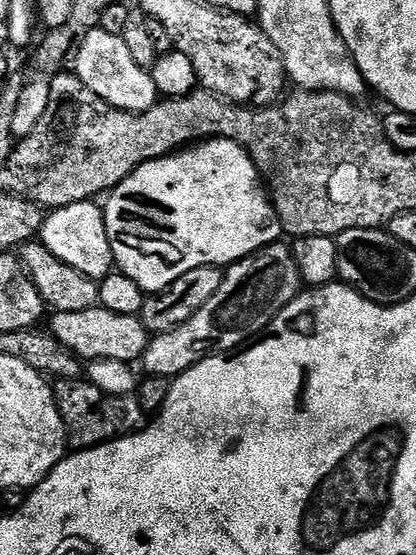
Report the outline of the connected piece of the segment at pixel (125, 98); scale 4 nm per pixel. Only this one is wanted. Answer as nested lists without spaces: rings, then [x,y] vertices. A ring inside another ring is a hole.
[[[100,29],[90,31],[78,44],[73,55],[73,63],[74,59],[74,74],[110,107],[122,111],[144,111],[157,101],[157,92],[151,80],[150,70],[133,61],[133,56],[129,54],[129,45],[125,45],[122,35],[113,36]]]

